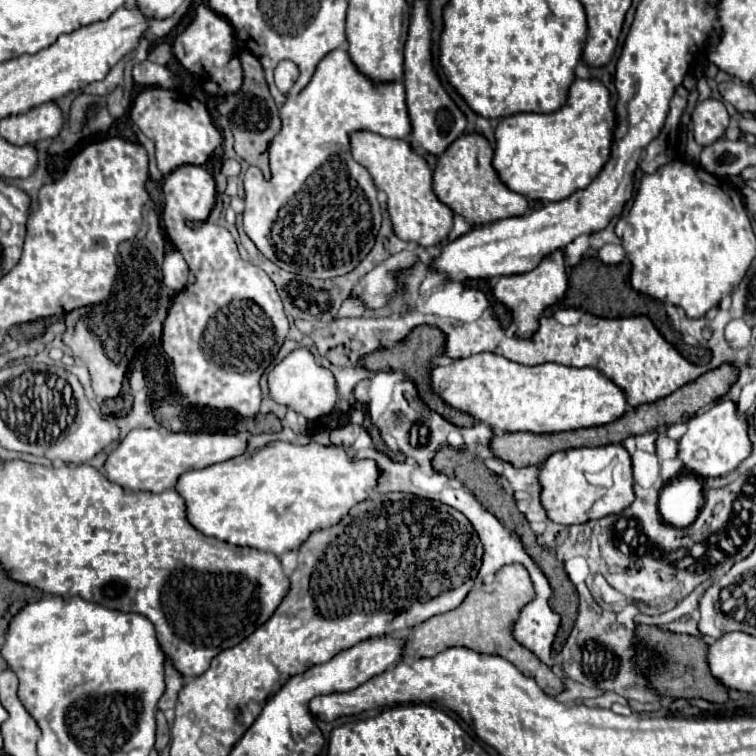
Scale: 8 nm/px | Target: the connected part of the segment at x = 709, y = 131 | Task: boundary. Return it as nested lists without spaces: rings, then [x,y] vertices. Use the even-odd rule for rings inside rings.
[[[705,99],[697,103],[691,121],[693,121],[695,141],[705,147],[721,139],[721,135],[729,127],[729,113],[721,101]]]

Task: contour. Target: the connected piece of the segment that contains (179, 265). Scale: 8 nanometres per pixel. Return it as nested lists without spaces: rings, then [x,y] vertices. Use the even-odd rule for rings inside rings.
[[[171,251],[163,261],[163,277],[169,289],[183,289],[189,281],[189,267],[179,251]]]

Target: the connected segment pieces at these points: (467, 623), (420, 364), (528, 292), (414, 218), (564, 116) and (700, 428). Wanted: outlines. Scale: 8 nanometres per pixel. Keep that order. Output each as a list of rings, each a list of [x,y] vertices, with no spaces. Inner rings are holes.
[[[505,565],[495,573],[493,583],[481,585],[481,589],[471,589],[471,593],[465,597],[465,601],[443,615],[435,615],[423,625],[417,625],[405,635],[405,649],[403,649],[403,661],[413,661],[417,657],[433,657],[449,647],[467,647],[477,653],[489,653],[499,655],[511,661],[523,675],[537,681],[537,685],[545,691],[545,695],[555,697],[563,691],[563,681],[547,667],[543,665],[529,649],[519,645],[513,635],[513,623],[515,617],[519,617],[519,609],[531,601],[535,595],[533,583],[529,579],[529,573],[523,569],[523,565]]]
[[[421,325],[421,327],[415,327],[401,343],[397,343],[395,347],[391,349],[377,349],[365,357],[359,359],[359,365],[369,369],[369,371],[403,371],[403,375],[415,383],[417,391],[419,391],[419,397],[421,401],[431,409],[431,411],[437,411],[443,419],[447,419],[449,423],[457,425],[457,427],[471,427],[475,423],[475,419],[471,415],[465,415],[453,407],[449,407],[443,399],[439,399],[433,391],[431,391],[431,383],[429,383],[429,361],[437,355],[443,353],[443,345],[445,345],[445,337],[443,333],[437,329],[437,327],[429,327],[429,325]]]
[[[555,251],[547,255],[533,271],[523,273],[523,275],[511,275],[511,277],[501,277],[493,285],[493,295],[499,303],[503,303],[507,309],[513,313],[513,323],[517,325],[515,335],[519,339],[531,339],[535,331],[539,329],[539,317],[541,313],[553,305],[557,299],[561,299],[567,291],[567,273],[565,273],[565,261],[563,261],[563,251]]]
[[[357,131],[351,135],[351,151],[353,159],[369,171],[377,189],[387,193],[387,211],[393,231],[401,241],[413,241],[421,247],[431,247],[447,239],[453,227],[453,211],[435,197],[431,187],[431,169],[427,167],[425,159],[411,149],[409,143],[369,131]]]
[[[575,79],[569,87],[565,103],[553,113],[517,113],[503,117],[495,129],[495,155],[493,155],[493,169],[497,171],[499,181],[535,201],[561,201],[573,195],[579,189],[585,189],[595,175],[603,169],[611,153],[613,141],[613,125],[615,113],[609,107],[609,91],[603,83],[595,79]]]
[[[719,401],[705,413],[687,421],[687,433],[679,441],[677,457],[683,461],[685,471],[701,477],[715,479],[733,471],[743,459],[751,455],[751,441],[747,437],[747,425],[739,419],[737,407],[731,401]]]

